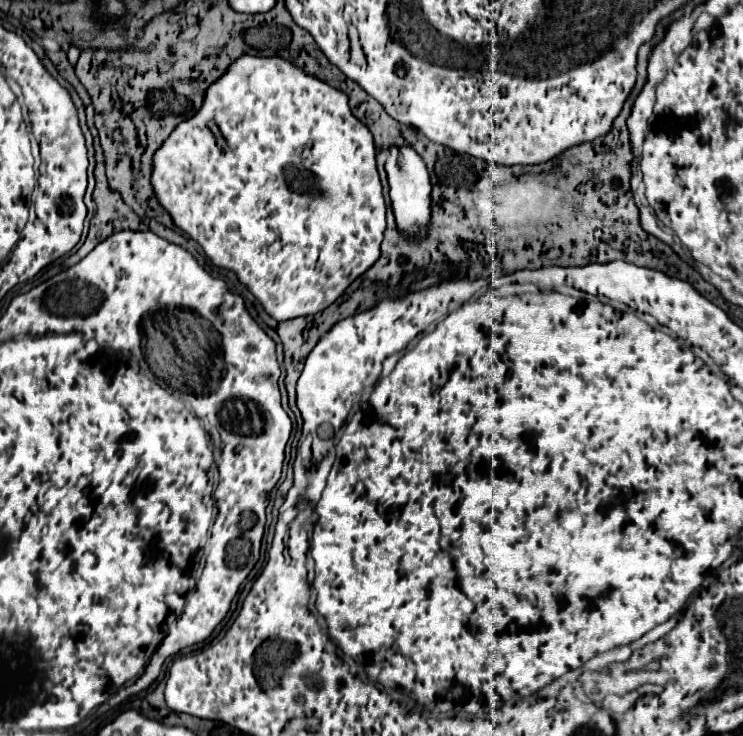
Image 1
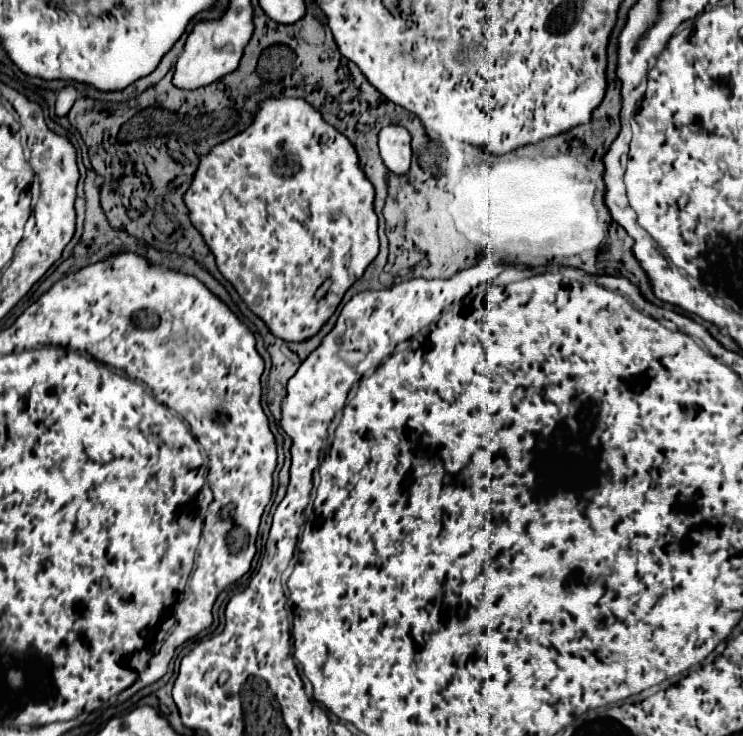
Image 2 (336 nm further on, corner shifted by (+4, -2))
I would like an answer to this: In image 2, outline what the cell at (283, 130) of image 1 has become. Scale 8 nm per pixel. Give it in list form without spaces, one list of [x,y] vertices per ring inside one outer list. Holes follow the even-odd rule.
[[[266,98],[260,100],[258,112],[254,114],[252,124],[242,130],[240,134],[232,136],[230,140],[216,144],[210,148],[208,154],[200,156],[198,168],[194,172],[192,184],[184,194],[184,204],[190,212],[190,220],[194,228],[202,234],[204,242],[208,244],[210,252],[216,258],[216,266],[222,272],[222,276],[236,288],[240,298],[248,304],[248,308],[260,316],[270,332],[282,340],[296,342],[296,340],[306,340],[308,336],[314,336],[322,324],[334,314],[338,308],[344,292],[364,274],[364,270],[370,266],[370,262],[378,254],[378,216],[374,212],[374,186],[366,178],[366,174],[360,170],[360,160],[356,150],[352,148],[350,140],[340,134],[334,126],[330,126],[318,108],[312,108],[310,102],[304,98]]]

